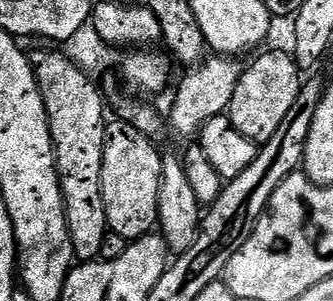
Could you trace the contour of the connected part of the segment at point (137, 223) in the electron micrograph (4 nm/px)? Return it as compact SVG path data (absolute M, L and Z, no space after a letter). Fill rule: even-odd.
M108 121L103 127L103 203L110 233L128 240L144 238L159 221L163 154L131 122Z

